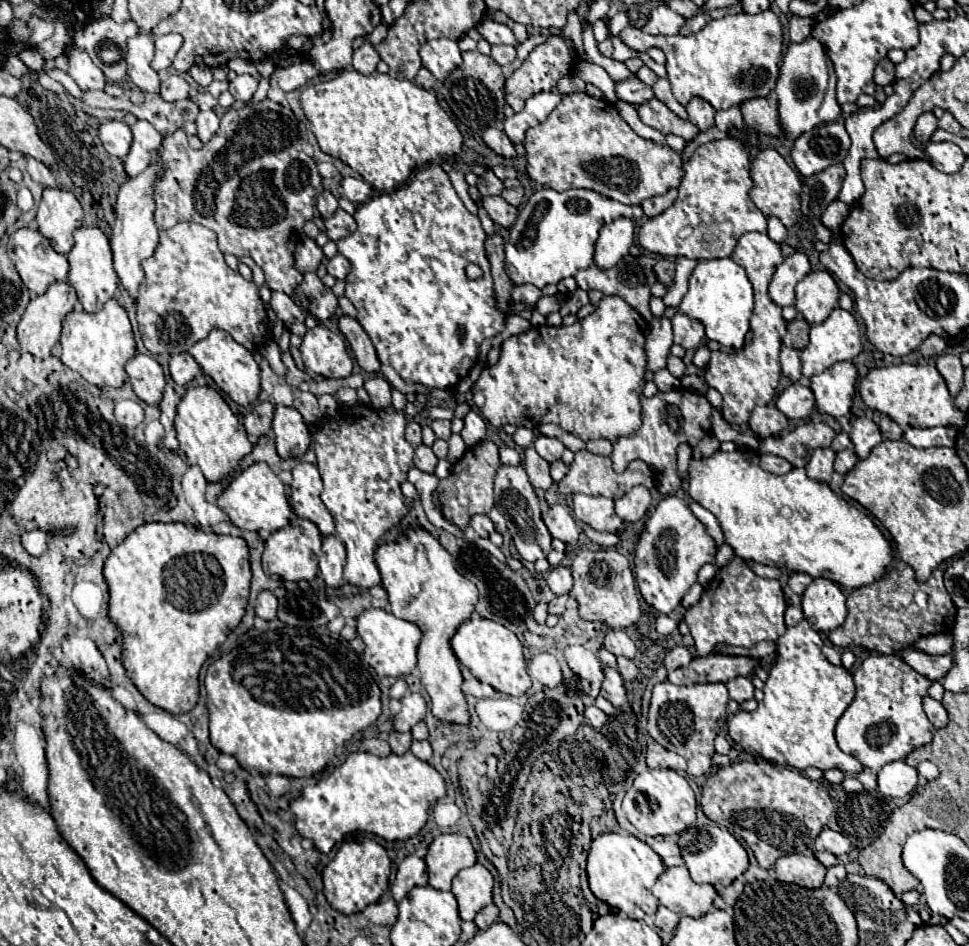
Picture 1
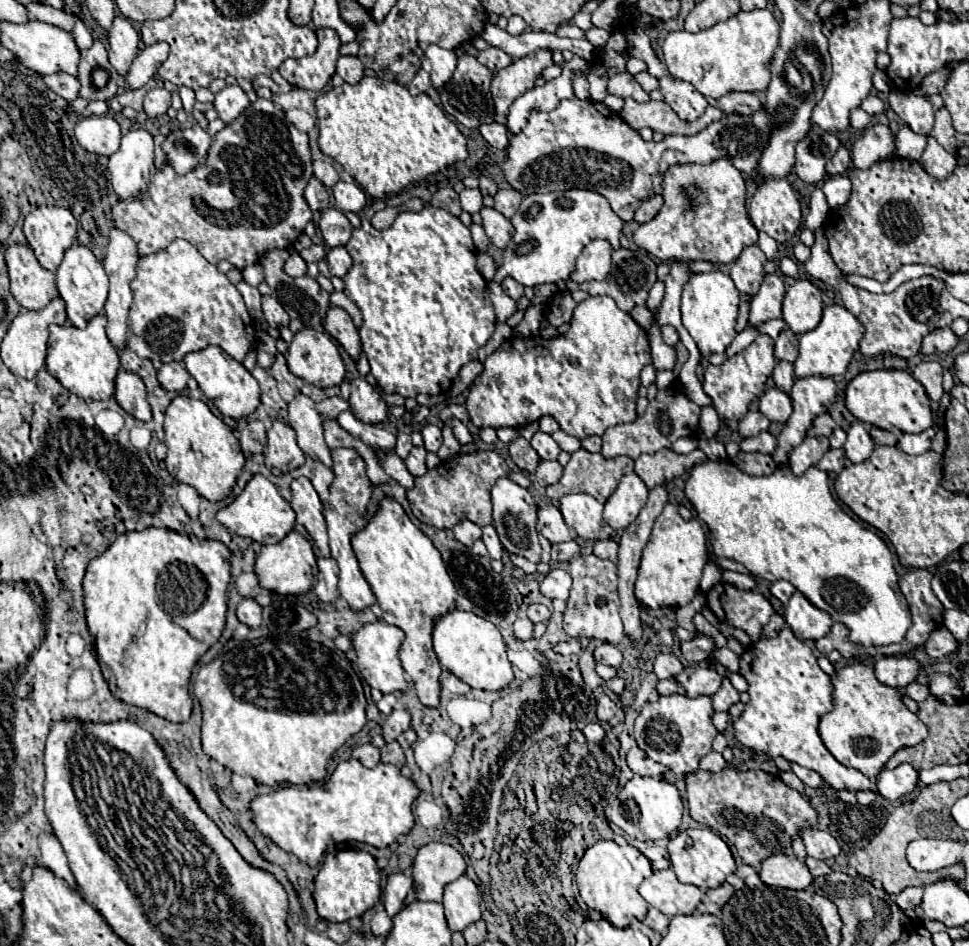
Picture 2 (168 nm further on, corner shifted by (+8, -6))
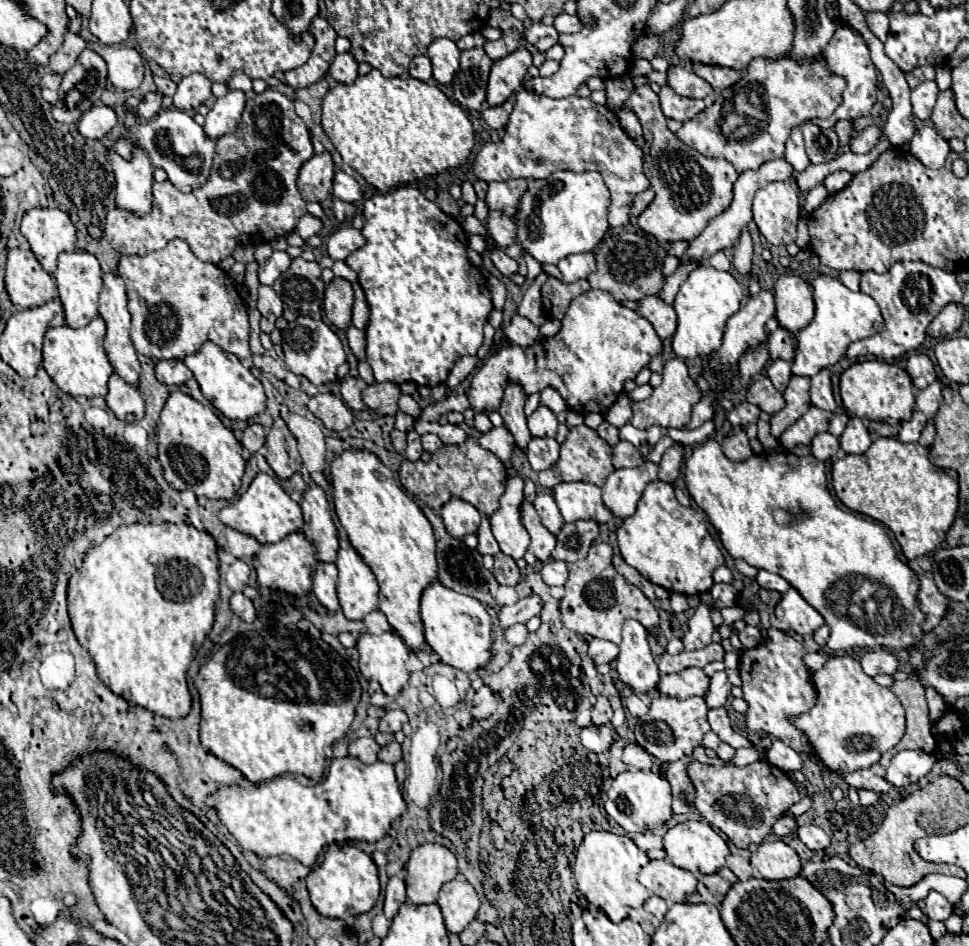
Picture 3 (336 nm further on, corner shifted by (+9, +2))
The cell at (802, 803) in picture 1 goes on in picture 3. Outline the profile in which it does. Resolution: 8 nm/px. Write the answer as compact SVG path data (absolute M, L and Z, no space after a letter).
M694 761L688 767L688 775L692 777L696 785L696 809L698 813L714 827L724 831L728 839L740 847L746 849L752 843L762 843L762 839L772 831L774 821L790 809L794 803L800 801L800 793L792 779L778 769L776 765L770 765L768 761L756 761L744 767L736 765L704 765Z

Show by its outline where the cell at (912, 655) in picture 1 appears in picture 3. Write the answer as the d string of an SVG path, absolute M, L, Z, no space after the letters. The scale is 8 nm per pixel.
M884 649L882 651L868 651L868 653L860 655L858 661L860 661L864 673L870 675L870 677L874 677L878 673L892 675L896 671L896 667L898 667L896 657L892 653L888 653L888 651L884 651Z

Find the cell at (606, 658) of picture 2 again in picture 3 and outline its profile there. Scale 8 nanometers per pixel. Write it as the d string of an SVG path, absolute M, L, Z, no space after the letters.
M590 639L590 649L588 655L590 659L600 665L600 663L612 663L616 659L618 653L618 645L606 639Z

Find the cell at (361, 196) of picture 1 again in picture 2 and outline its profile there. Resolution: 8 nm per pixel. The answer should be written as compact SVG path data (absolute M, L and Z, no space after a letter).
M339 181L335 187L333 187L333 197L337 201L337 207L341 211L353 211L353 213L359 213L365 205L365 193L359 185L355 183L345 183L345 181Z

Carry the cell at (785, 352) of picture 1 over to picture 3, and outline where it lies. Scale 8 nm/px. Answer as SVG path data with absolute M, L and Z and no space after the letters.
M782 359L772 361L772 363L768 365L766 373L768 373L772 385L774 385L780 393L786 389L786 385L788 385L788 381L790 381L790 377L792 377L792 373L790 373L790 363L788 363L788 361L782 361Z

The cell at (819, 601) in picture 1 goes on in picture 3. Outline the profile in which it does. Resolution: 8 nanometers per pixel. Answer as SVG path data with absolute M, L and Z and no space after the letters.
M790 587L772 611L770 625L780 631L796 631L798 635L806 635L824 625L824 617L808 605L794 587Z

